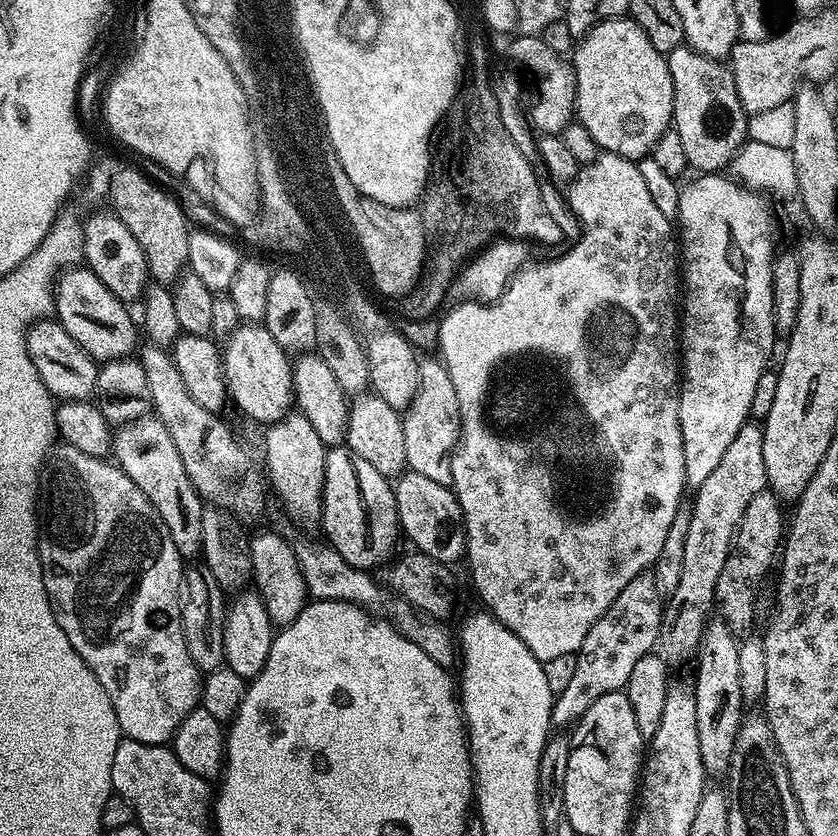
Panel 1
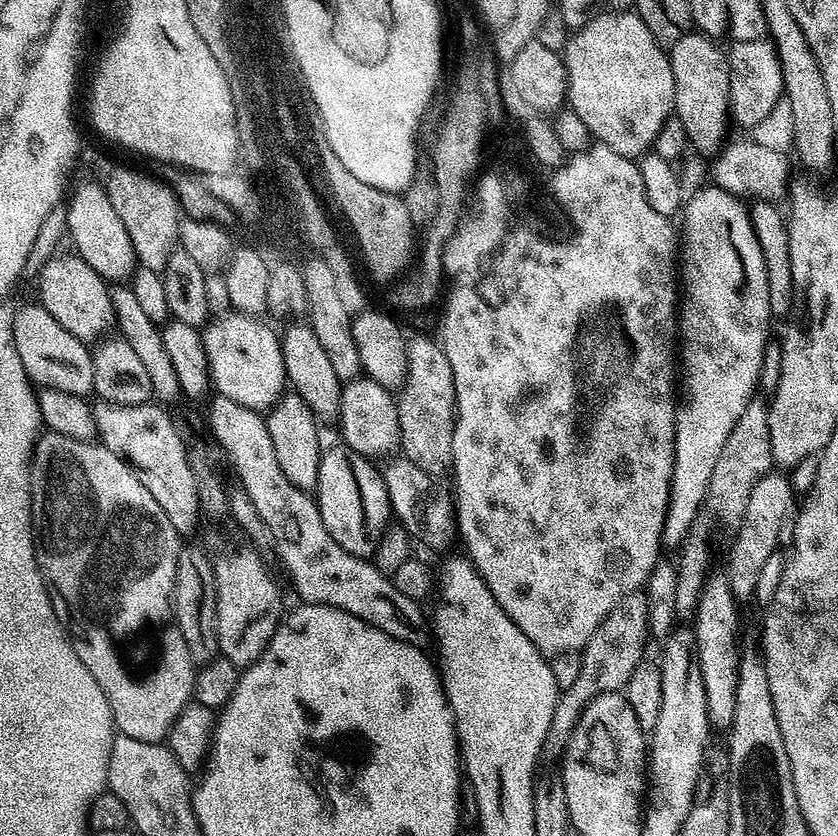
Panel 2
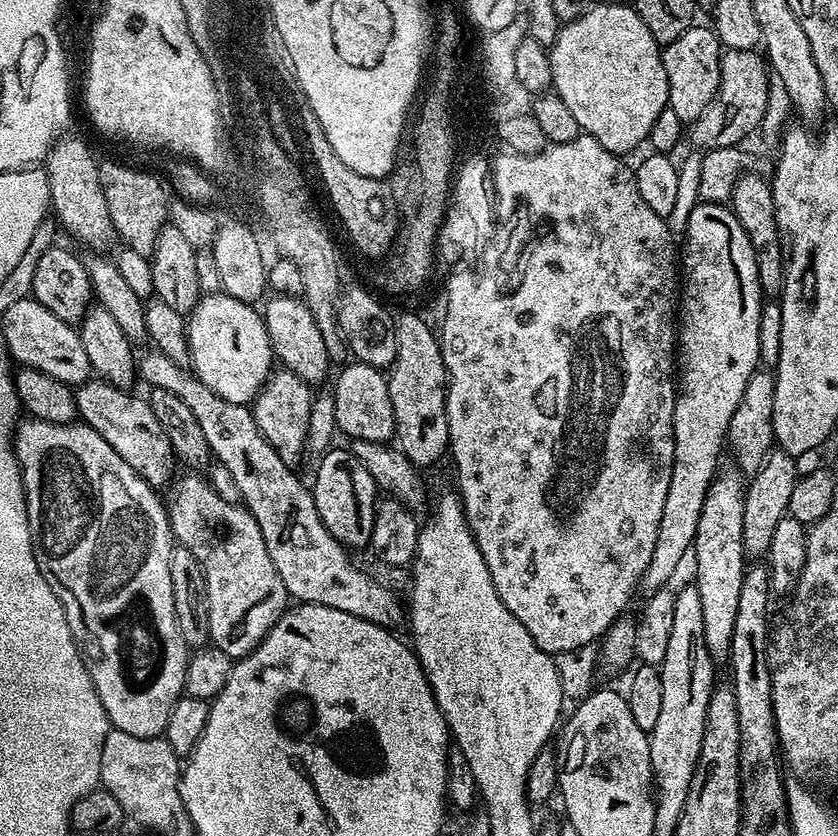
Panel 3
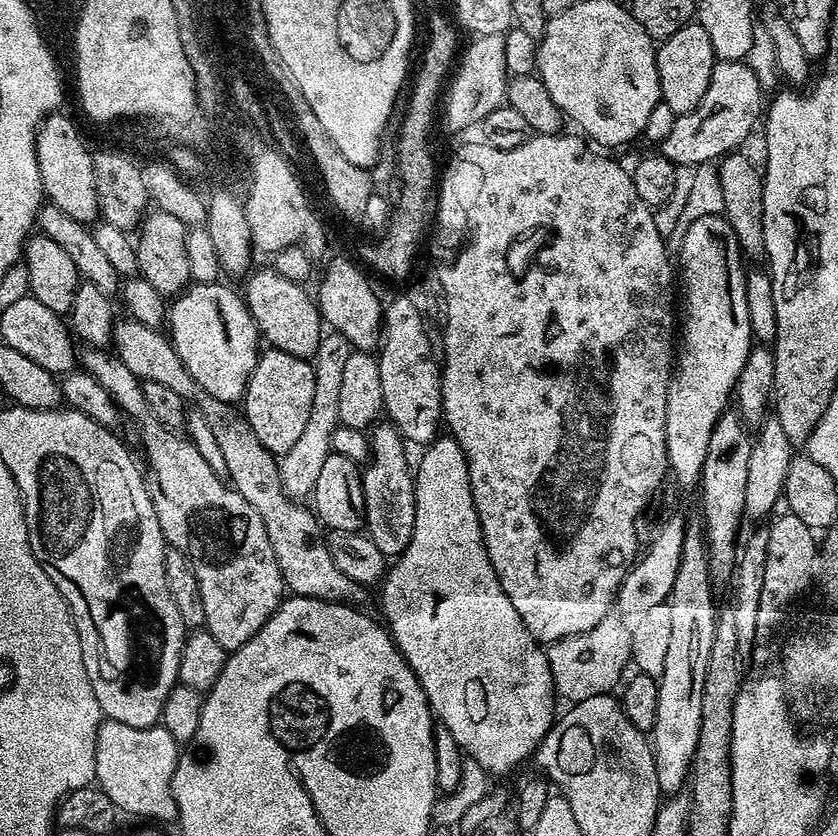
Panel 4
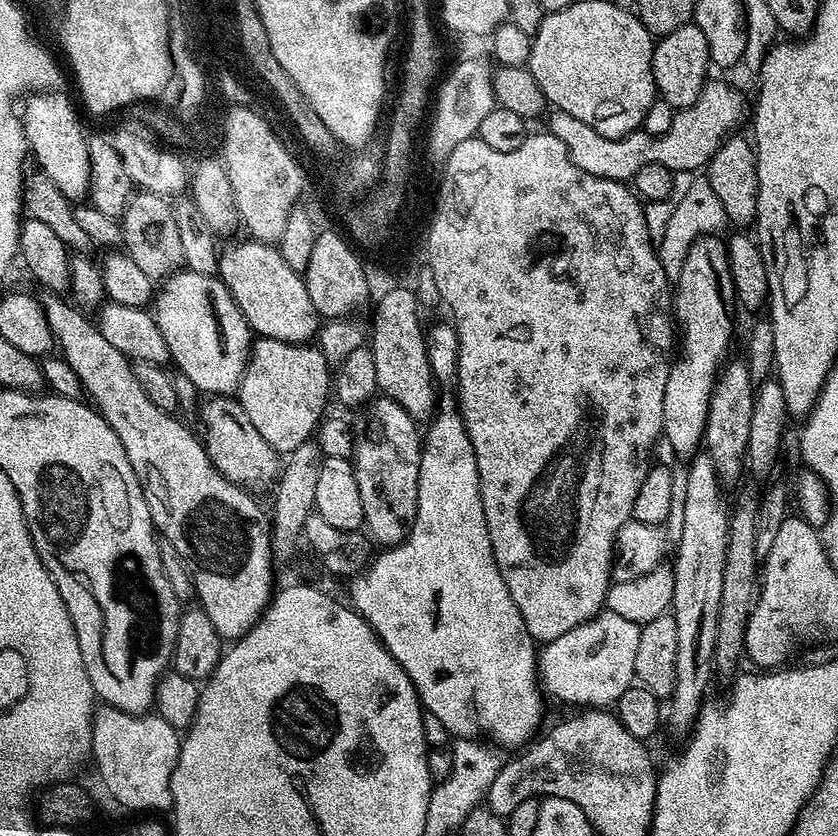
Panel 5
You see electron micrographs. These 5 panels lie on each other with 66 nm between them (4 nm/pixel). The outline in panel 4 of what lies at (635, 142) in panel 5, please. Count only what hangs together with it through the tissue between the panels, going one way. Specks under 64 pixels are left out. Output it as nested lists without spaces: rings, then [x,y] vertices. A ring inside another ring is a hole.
[[[717,60],[714,70],[710,74],[710,86],[706,86],[706,94],[702,94],[702,102],[698,102],[698,106],[694,106],[694,110],[676,118],[674,130],[670,130],[670,138],[666,138],[662,145],[662,155],[677,166],[683,166],[683,164],[695,166],[719,161],[728,153],[737,151],[741,147],[740,143],[755,128],[757,131],[758,125],[761,123],[762,104],[760,108],[760,99],[762,99],[760,83],[754,70],[749,68],[747,63],[739,60]]]

